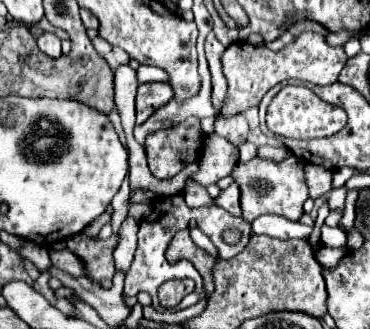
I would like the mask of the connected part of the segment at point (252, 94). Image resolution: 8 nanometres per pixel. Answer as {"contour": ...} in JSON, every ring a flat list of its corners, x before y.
{"contour":[[303,32,299,38,295,38,293,44,285,46,281,52,271,52,265,46,235,42,221,56,223,74,229,82,229,96,227,96,227,104,223,106,223,112,227,112,227,116,233,116,235,112,243,112,251,106,259,106,265,92,269,92,275,84,283,80,295,78,319,86,333,84,337,82,337,76,348,59,343,48,331,48,321,34,313,34,313,32]]}

